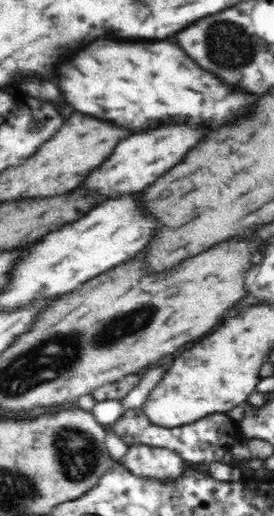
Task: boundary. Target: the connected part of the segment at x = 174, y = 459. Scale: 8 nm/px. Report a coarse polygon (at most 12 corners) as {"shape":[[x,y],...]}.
{"shape":[[128,446],[122,461],[132,474],[179,478],[185,461],[170,449]]}

